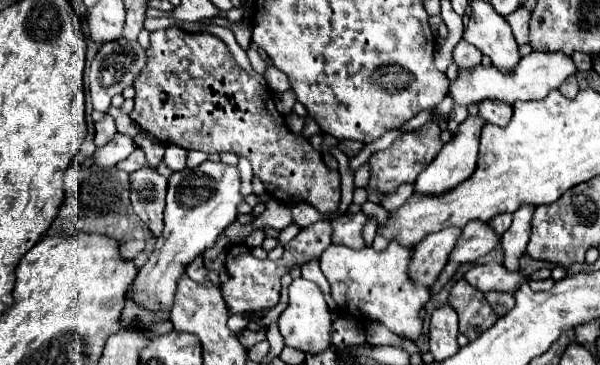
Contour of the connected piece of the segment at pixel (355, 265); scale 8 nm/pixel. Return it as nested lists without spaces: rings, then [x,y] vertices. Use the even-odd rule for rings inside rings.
[[[395,239],[385,251],[375,251],[373,247],[365,247],[361,251],[343,245],[327,247],[319,261],[339,311],[355,317],[357,321],[381,323],[399,337],[417,341],[423,333],[423,319],[419,317],[419,311],[429,301],[429,287],[417,285],[409,277],[413,251],[415,247],[403,247]]]

